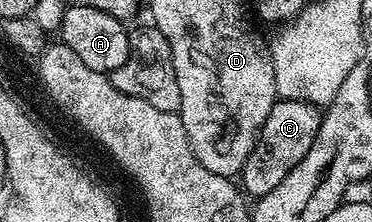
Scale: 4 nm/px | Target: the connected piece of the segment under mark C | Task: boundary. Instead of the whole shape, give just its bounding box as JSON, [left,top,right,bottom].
[239,98,322,197]

